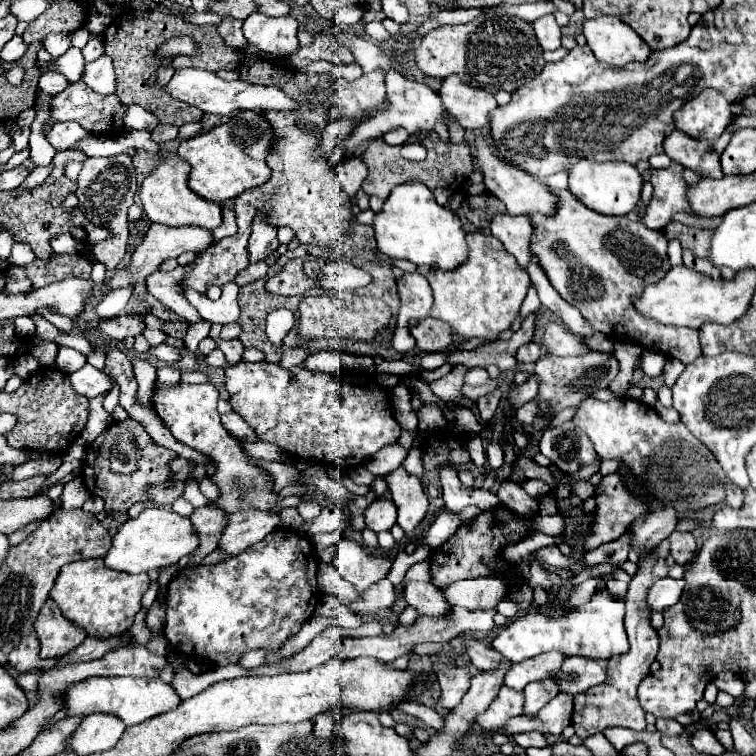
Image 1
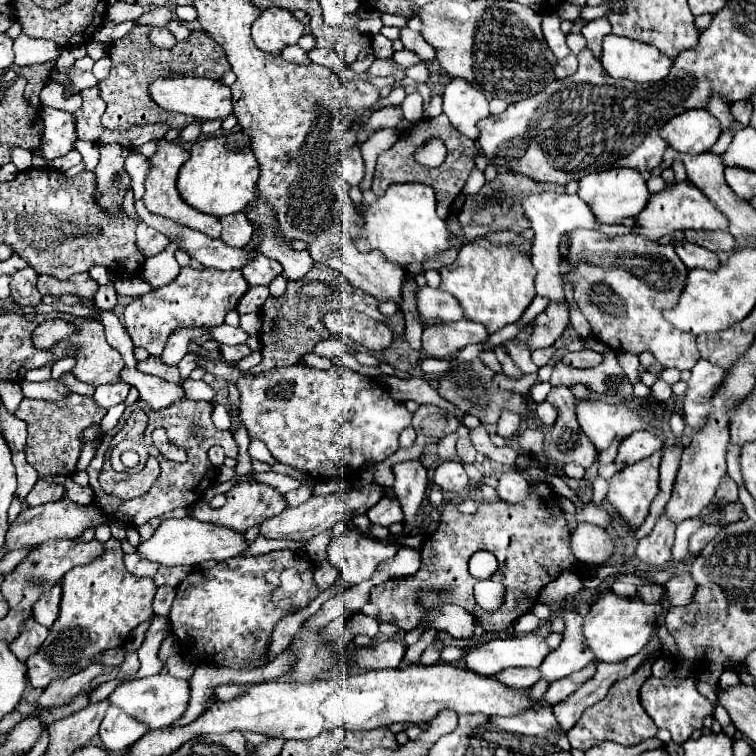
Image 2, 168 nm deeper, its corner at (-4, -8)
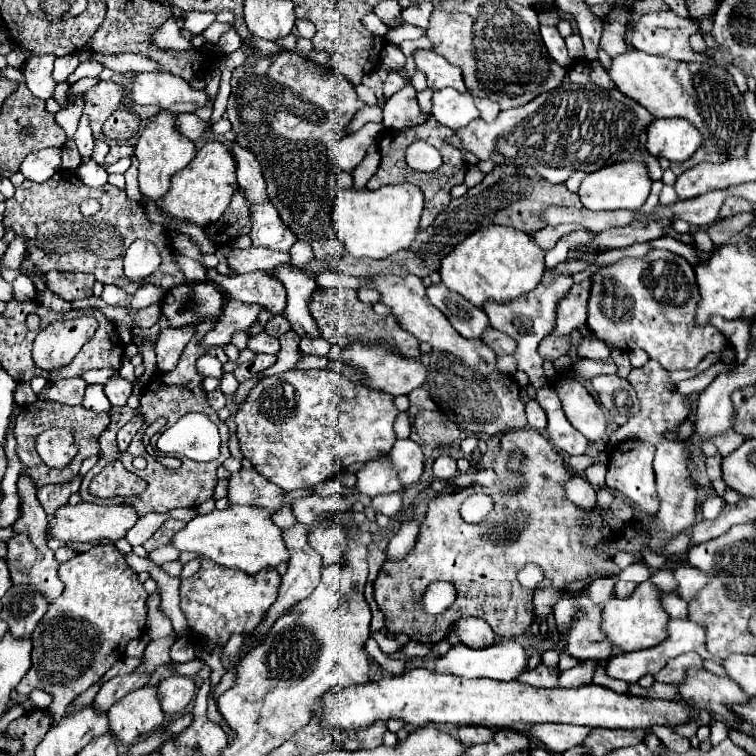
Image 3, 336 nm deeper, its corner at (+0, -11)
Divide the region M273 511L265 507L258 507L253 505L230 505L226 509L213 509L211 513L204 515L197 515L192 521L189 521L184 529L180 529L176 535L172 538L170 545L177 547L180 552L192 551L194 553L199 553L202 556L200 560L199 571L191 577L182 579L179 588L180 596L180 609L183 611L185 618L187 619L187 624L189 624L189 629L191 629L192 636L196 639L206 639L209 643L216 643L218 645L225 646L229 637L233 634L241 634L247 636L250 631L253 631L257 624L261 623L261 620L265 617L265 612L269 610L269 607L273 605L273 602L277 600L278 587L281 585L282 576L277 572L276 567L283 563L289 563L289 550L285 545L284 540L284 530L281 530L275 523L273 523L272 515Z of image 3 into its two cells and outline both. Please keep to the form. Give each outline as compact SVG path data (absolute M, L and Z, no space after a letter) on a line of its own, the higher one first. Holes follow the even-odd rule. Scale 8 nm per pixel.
M230 505L226 509L213 509L211 513L197 515L189 521L184 529L180 529L172 538L170 545L177 547L180 552L192 551L199 553L202 558L212 559L225 567L238 569L254 575L269 567L279 567L283 563L289 563L289 550L285 545L284 530L273 523L273 511L265 507L253 505Z
M201 558L199 571L191 577L182 579L179 588L180 609L183 611L192 636L196 639L206 639L209 643L216 643L225 646L229 637L233 634L247 636L253 631L257 624L265 617L265 612L277 600L278 587L281 585L282 576L274 567L259 571L259 573L250 575L245 571L225 567L212 561L212 559Z

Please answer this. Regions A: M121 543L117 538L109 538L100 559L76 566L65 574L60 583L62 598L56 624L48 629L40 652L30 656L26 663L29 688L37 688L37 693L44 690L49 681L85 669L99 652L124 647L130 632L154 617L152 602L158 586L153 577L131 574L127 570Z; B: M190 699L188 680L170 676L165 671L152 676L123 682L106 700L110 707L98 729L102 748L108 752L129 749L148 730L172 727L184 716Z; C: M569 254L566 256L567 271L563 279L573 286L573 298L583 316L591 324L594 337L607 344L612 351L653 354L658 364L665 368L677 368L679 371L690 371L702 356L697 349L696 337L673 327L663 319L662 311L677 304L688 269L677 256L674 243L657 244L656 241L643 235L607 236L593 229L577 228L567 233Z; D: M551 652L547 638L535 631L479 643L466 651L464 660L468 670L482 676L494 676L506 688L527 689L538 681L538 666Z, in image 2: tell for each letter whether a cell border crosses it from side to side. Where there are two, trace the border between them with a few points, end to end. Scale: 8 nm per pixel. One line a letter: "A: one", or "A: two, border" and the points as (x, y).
A: one
B: two, border (110, 706), (118, 707), (128, 715), (144, 723), (150, 729)
C: one
D: two, border (537, 668), (512, 666), (501, 669), (493, 675)

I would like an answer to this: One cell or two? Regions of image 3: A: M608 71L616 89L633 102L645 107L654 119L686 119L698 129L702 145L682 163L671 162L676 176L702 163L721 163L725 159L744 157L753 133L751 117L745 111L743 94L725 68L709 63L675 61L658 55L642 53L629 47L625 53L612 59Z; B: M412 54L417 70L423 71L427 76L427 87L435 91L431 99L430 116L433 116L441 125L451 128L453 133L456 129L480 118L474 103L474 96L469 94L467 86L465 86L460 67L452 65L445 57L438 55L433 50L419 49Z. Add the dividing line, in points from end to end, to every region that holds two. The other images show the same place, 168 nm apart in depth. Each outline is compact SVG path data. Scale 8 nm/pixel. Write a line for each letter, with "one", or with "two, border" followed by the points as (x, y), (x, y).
A: one
B: two, border (435, 91), (450, 86), (458, 91), (468, 92)

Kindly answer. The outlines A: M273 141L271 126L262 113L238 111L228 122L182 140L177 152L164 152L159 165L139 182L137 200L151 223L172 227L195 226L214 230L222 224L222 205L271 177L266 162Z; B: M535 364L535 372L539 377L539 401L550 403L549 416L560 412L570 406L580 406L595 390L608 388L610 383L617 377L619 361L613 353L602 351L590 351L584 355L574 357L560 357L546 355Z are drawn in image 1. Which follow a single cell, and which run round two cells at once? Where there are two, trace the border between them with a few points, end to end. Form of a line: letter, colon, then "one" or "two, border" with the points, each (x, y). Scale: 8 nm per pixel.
A: two, border (176, 153), (190, 168), (187, 178), (188, 187), (198, 195), (215, 201), (220, 205)
B: one

